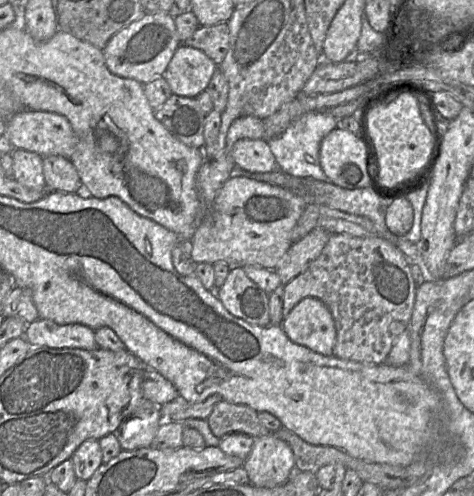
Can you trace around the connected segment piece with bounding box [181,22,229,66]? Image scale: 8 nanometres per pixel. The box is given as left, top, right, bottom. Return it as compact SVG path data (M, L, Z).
M228 23L199 26L194 34L181 44L203 51L218 66L225 58L229 48Z

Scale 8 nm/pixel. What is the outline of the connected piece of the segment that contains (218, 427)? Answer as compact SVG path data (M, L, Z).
M223 400L215 405L207 422L219 439L230 433L243 433L253 438L272 433L260 423L257 411L246 405Z

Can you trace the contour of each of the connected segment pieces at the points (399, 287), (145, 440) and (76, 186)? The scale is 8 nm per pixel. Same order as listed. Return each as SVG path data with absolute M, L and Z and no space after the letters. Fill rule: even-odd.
M332 234L330 235L321 255L309 266L309 268L283 286L283 319L303 298L313 297L319 299L328 307L334 319L337 336L333 348L333 355L344 360L379 365L386 361L395 339L409 326L415 303L416 287L417 286L411 275L409 260L388 240L378 236L354 237L351 235Z
M143 399L135 410L114 431L122 450L150 447L162 424L161 407Z
M62 156L43 157L43 174L48 191L81 193L82 182L71 161Z

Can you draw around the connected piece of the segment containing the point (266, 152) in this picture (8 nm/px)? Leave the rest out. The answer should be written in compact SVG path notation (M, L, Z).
M240 139L232 147L235 165L250 173L268 173L277 169L275 157L265 139Z

